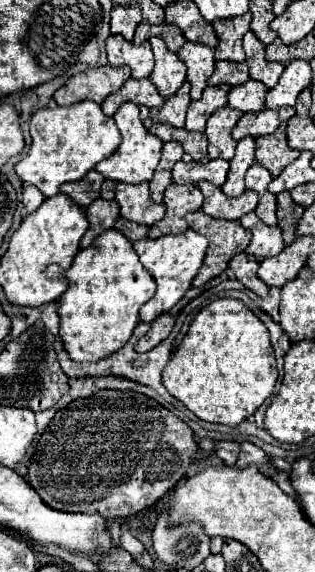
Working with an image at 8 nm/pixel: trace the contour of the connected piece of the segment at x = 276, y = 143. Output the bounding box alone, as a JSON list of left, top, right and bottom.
[255,123,299,177]

